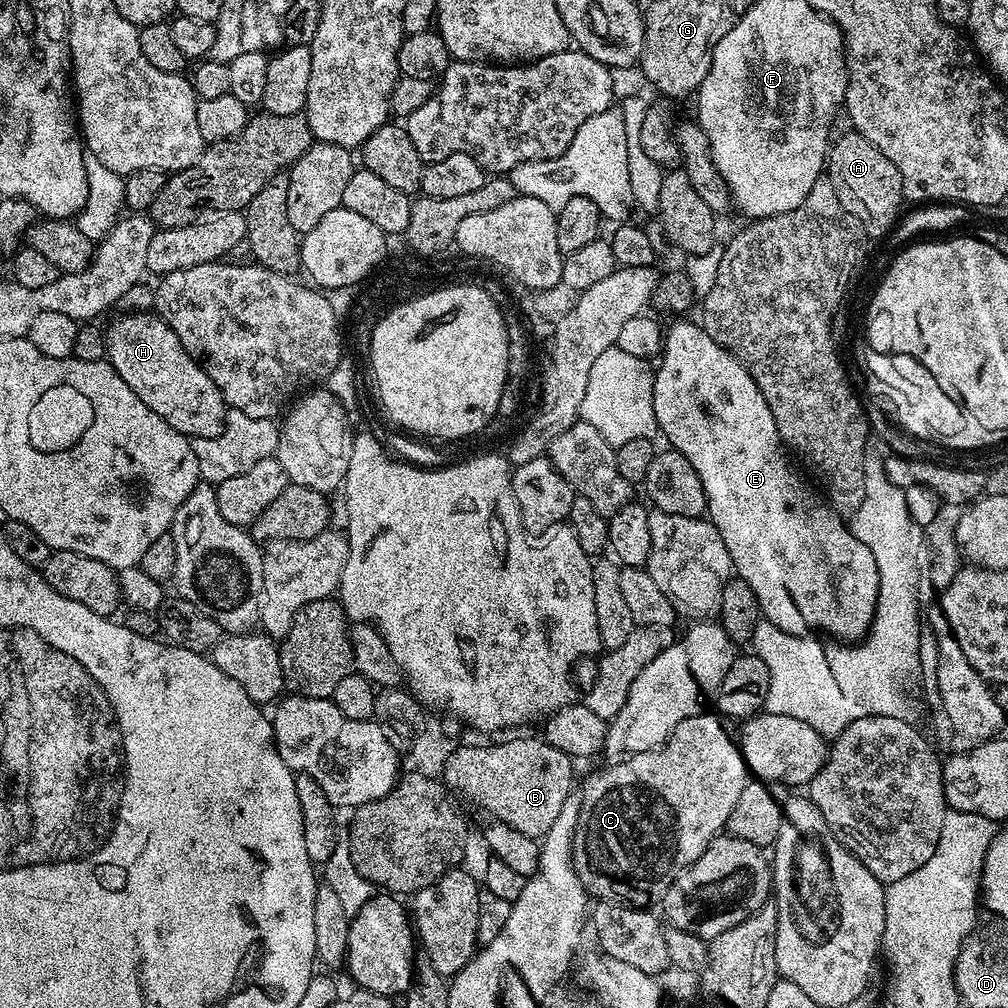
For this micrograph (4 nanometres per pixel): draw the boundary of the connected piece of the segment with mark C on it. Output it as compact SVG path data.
M704 710L698 716L686 718L671 732L668 741L657 748L655 752L634 752L617 759L615 762L609 763L612 764L609 768L594 773L585 782L584 792L582 791L580 796L580 826L578 839L574 845L574 863L578 878L584 889L588 891L589 897L595 898L597 901L613 900L615 904L627 904L633 908L659 905L664 899L666 890L674 882L674 878L678 878L678 874L682 874L682 870L689 868L704 853L706 846L710 846L710 842L725 831L730 818L730 810L734 810L734 805L738 803L742 790L750 783L750 773L744 761L744 755L740 752L739 743L734 739L733 733L732 736L728 733L727 726L729 727L729 725L719 715L709 712Z

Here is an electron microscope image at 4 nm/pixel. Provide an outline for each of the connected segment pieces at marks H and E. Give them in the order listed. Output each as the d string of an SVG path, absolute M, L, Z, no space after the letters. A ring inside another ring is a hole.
M141 310L132 312L129 316L120 316L112 325L106 328L106 360L112 365L113 370L162 418L171 428L178 430L189 438L214 438L222 434L226 419L226 405L218 386L206 374L206 370L199 362L189 354L182 342L178 342L178 334L170 330L170 326L155 311Z
M688 318L677 319L680 321L669 332L667 329L662 336L662 351L658 356L660 365L655 365L652 378L654 418L659 435L664 435L672 443L669 445L686 457L690 466L694 466L698 478L702 480L702 490L708 499L707 519L712 521L718 534L722 534L722 542L726 542L726 550L730 550L735 575L744 580L746 586L750 586L750 590L754 590L754 598L758 598L761 617L769 620L778 630L795 636L823 634L836 642L863 641L872 628L872 619L876 613L876 603L878 602L880 579L878 578L878 566L874 562L874 554L854 535L851 527L846 523L845 517L839 516L819 495L816 497L800 481L799 474L792 469L793 461L790 459L784 443L780 441L778 426L774 422L774 414L770 414L770 406L766 406L766 398L762 398L762 390L758 390L754 378L750 378L746 366L742 366L742 362L738 362L738 358L734 358L732 352L718 346L718 342L714 342L714 338L710 338L710 334L706 334L699 323L691 324L690 321L684 319Z

